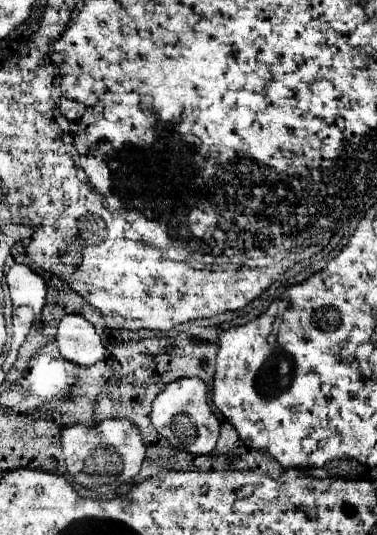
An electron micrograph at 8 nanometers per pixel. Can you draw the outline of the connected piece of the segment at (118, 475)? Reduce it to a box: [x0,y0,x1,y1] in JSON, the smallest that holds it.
[62,418,146,494]

